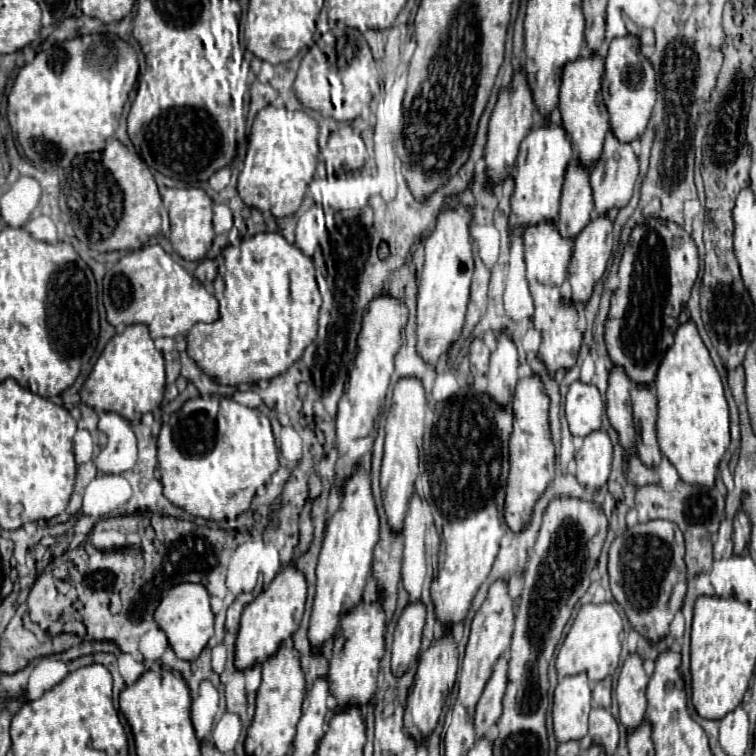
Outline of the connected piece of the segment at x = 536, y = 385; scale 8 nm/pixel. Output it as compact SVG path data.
M536 375L518 381L512 411L514 431L510 435L510 473L506 485L504 519L512 533L520 533L530 525L532 509L554 477L554 445L548 429L548 397L542 381Z

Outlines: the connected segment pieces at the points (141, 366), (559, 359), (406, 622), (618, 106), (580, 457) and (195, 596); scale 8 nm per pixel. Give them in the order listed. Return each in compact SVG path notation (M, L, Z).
M128 325L124 333L112 337L98 357L92 373L82 385L82 403L96 411L112 411L122 415L126 421L134 423L144 413L154 411L164 397L164 357L154 347L146 325Z
M540 223L538 227L528 227L524 233L524 253L526 253L526 279L530 285L530 293L534 299L534 315L532 323L542 333L542 345L538 349L538 359L544 361L550 377L554 377L562 369L572 369L576 365L578 349L582 343L582 335L576 329L578 311L574 303L562 303L558 297L558 289L566 279L572 241L562 239L558 229L548 223Z
M408 603L402 617L396 623L394 631L394 643L392 643L392 673L396 677L402 677L404 671L416 661L420 651L420 637L424 627L426 611L424 605Z
M634 35L618 37L610 43L604 61L602 97L610 115L610 131L620 143L632 143L640 139L648 127L654 103L656 103L656 77L650 61L642 57L640 43Z
M594 431L584 437L584 445L576 455L576 479L580 485L600 489L606 485L612 465L612 441L606 431Z
M180 583L172 587L158 605L154 619L158 627L166 633L170 647L184 661L198 659L200 651L206 647L208 639L214 635L214 613L210 609L210 595L206 587L198 583Z

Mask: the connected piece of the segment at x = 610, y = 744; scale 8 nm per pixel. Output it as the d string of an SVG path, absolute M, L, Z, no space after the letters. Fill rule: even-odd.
M594 707L590 711L590 731L592 743L598 743L606 749L606 755L612 755L618 745L618 721L608 709Z

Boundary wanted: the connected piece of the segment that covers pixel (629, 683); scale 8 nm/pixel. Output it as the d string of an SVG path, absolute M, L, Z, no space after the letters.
M632 653L624 663L616 685L616 699L620 707L618 719L628 731L634 731L644 721L646 685L648 685L648 675L644 673L642 659L636 653Z

